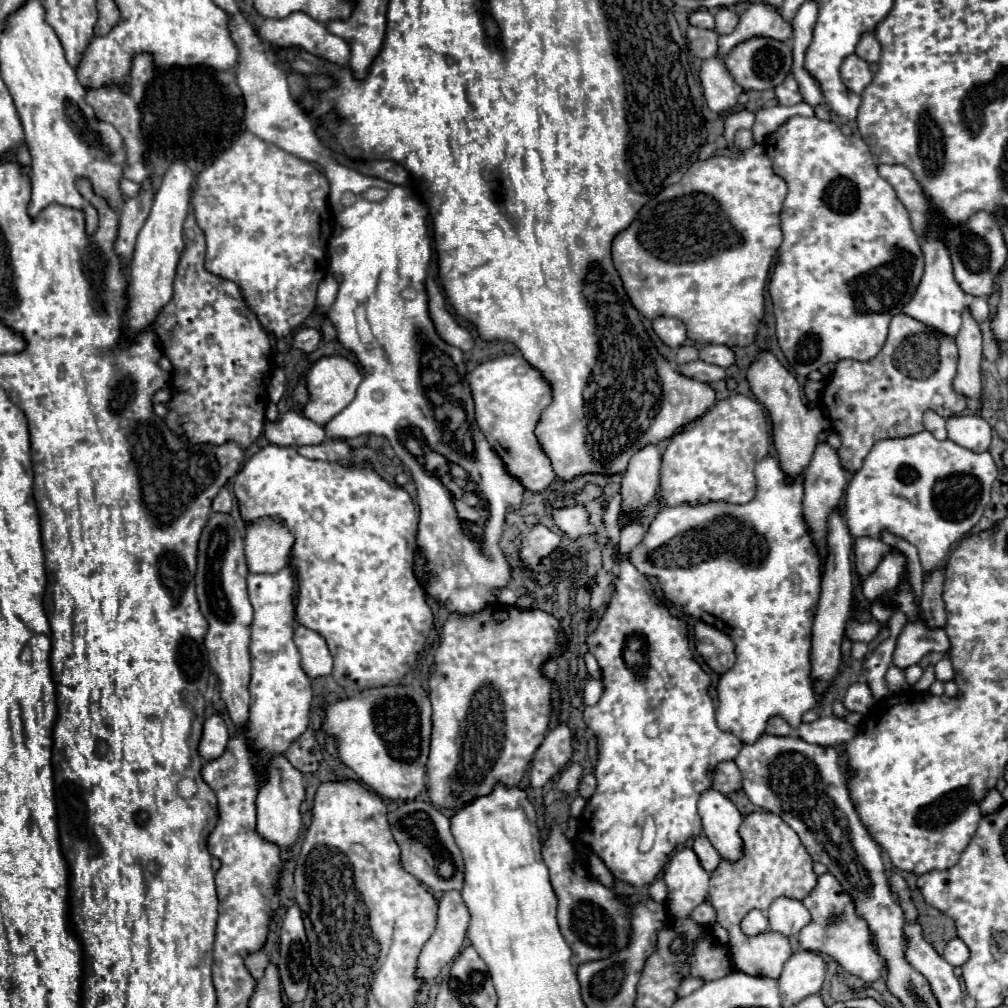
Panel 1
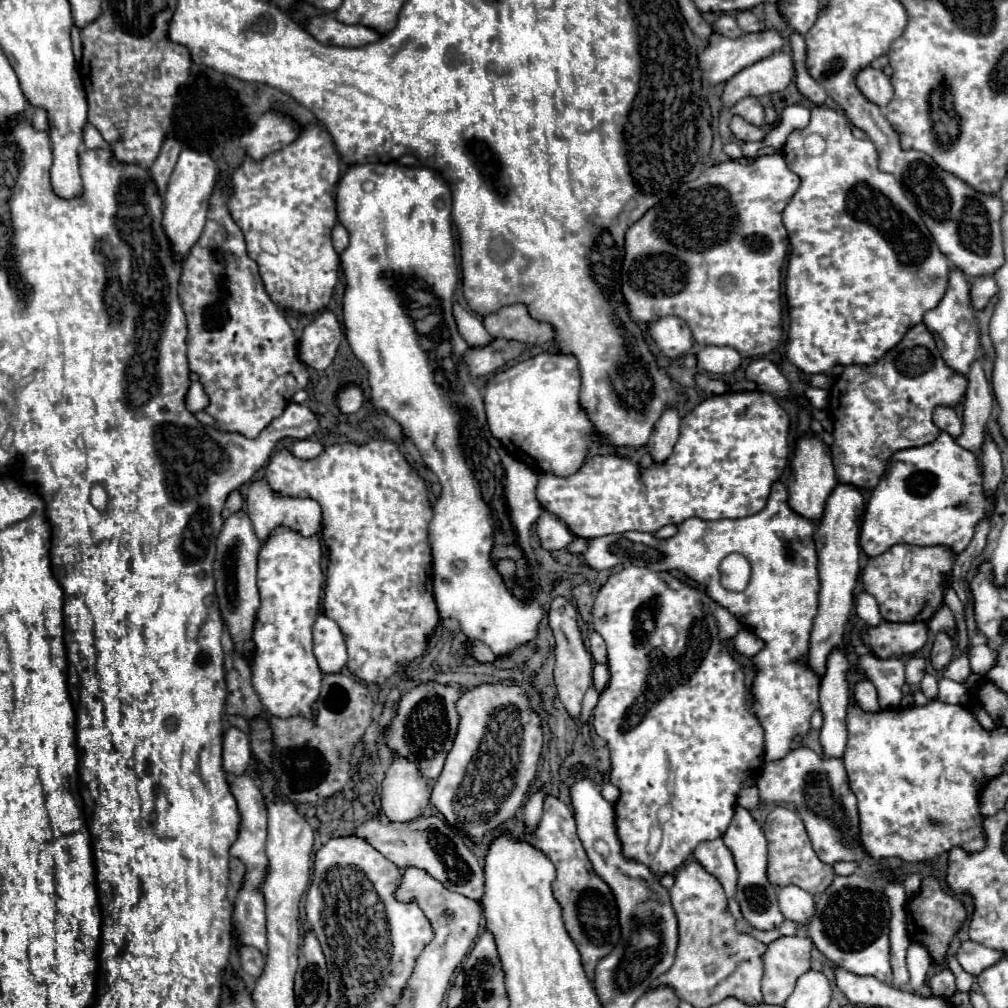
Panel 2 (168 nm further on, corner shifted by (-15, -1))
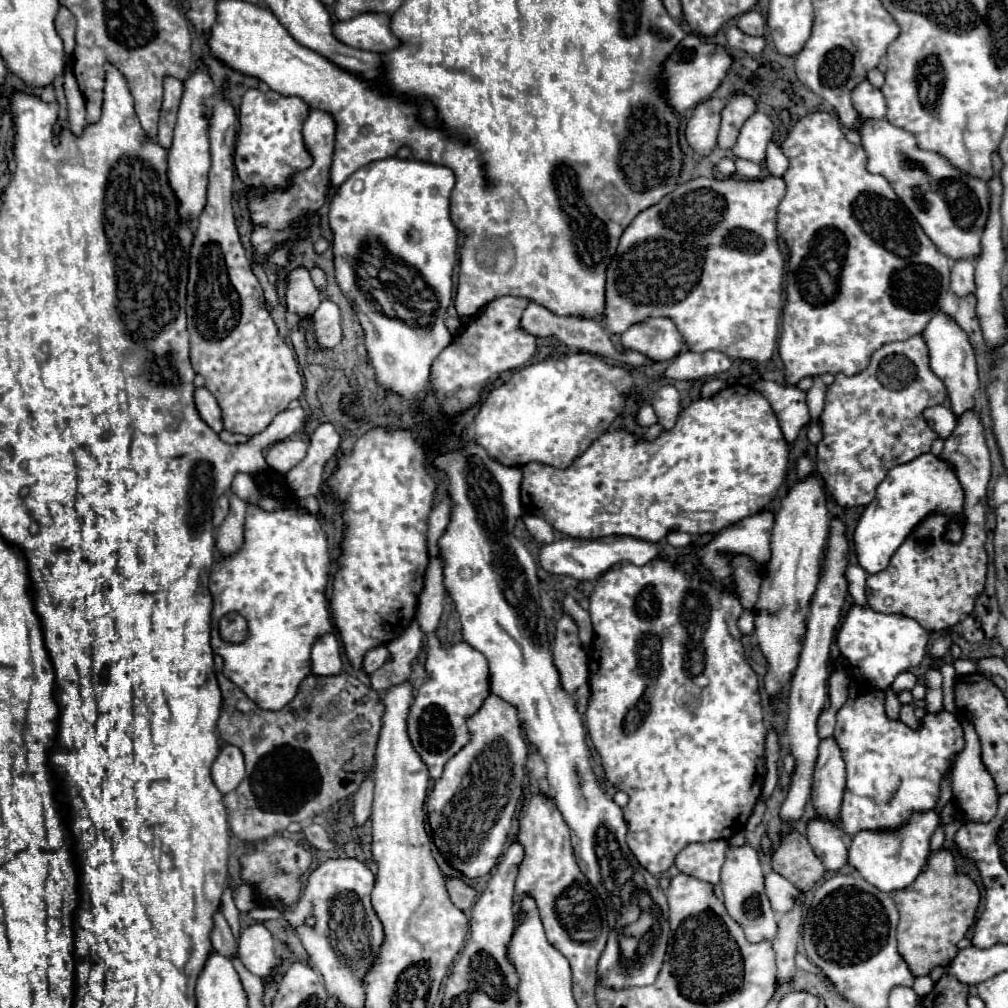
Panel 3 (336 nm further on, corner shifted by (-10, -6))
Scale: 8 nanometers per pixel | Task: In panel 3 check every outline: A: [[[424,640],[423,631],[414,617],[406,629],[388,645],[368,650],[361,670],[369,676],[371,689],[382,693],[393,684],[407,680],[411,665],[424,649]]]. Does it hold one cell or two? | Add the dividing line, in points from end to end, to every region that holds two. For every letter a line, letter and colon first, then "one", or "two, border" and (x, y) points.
A: two, border (386, 645), (388, 655), (385, 661), (369, 676)

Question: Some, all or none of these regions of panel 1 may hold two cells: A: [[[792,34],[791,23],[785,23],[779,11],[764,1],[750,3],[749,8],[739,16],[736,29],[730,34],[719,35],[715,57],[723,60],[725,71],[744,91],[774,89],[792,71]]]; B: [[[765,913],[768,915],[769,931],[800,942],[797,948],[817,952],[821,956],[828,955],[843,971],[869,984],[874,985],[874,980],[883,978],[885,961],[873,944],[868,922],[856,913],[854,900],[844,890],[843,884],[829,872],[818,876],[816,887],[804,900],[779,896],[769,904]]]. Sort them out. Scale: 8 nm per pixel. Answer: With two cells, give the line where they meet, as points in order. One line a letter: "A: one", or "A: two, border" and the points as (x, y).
A: two, border (789, 42), (787, 40), (782, 41), (766, 37), (752, 37), (738, 43), (723, 60)
B: two, border (801, 900), (801, 903), (810, 914), (810, 919), (796, 934), (795, 938)

